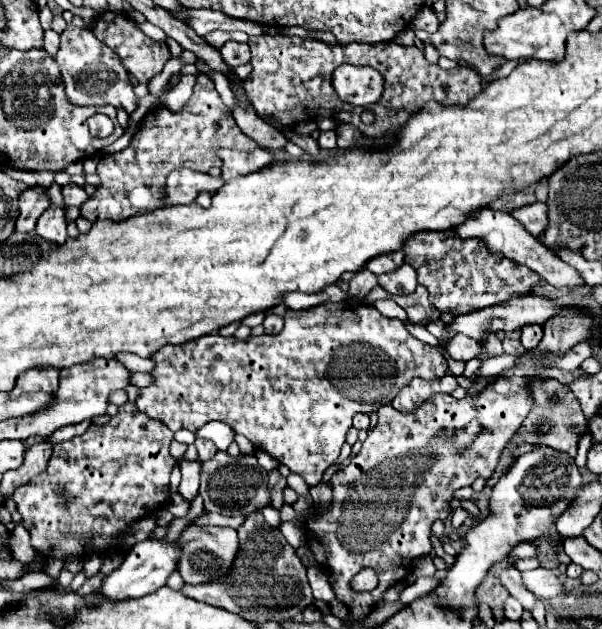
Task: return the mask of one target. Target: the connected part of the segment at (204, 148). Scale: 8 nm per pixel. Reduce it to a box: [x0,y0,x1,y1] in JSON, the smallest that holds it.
[81,74,241,222]

